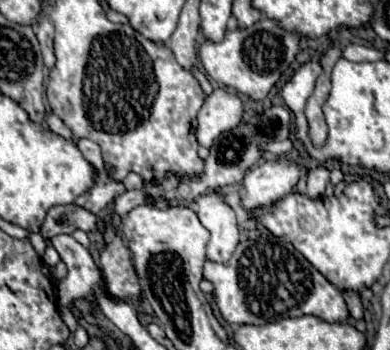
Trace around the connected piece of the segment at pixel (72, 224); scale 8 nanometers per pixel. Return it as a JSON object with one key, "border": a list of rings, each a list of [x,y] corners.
{"border":[[[57,205],[51,207],[47,219],[41,227],[41,235],[51,239],[55,235],[73,235],[73,231],[81,229],[85,233],[99,229],[101,217],[95,213],[87,213],[87,209],[79,209],[79,205]]]}

